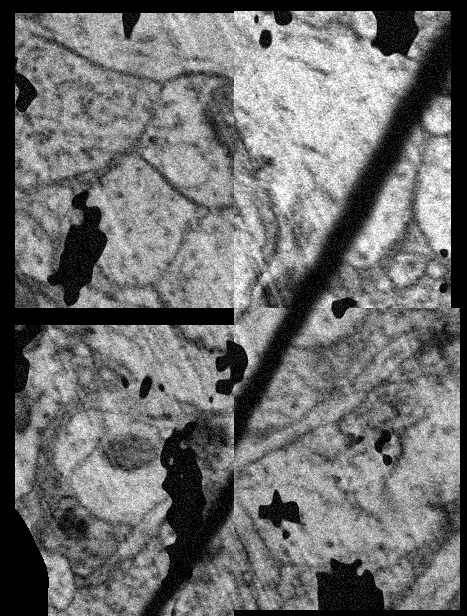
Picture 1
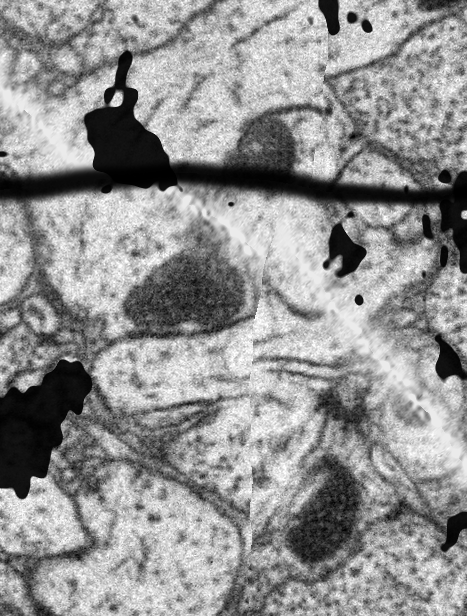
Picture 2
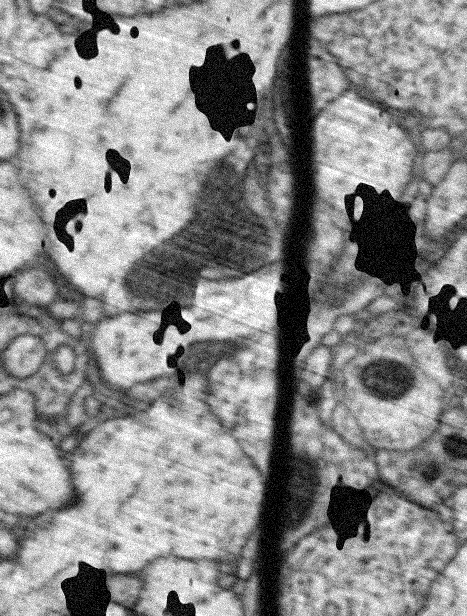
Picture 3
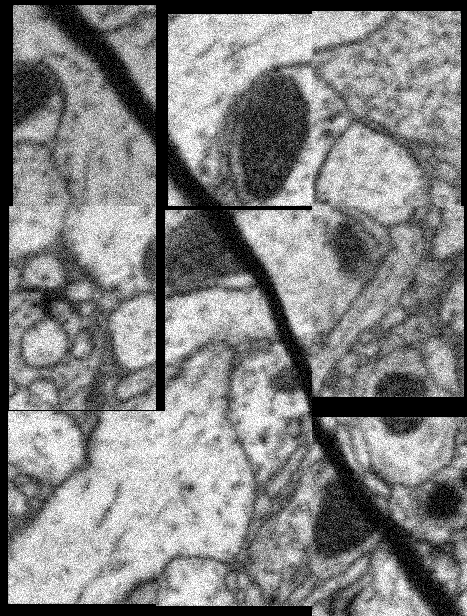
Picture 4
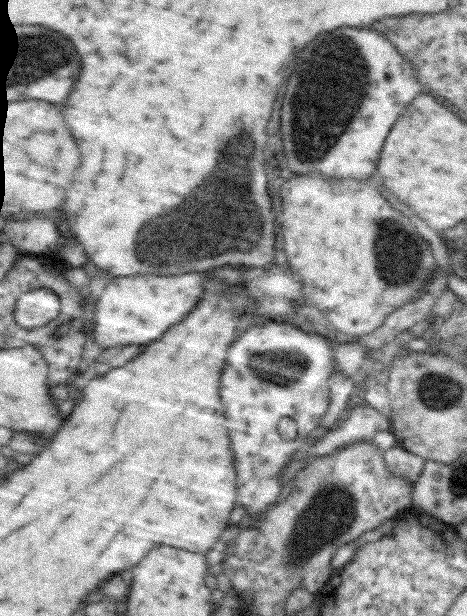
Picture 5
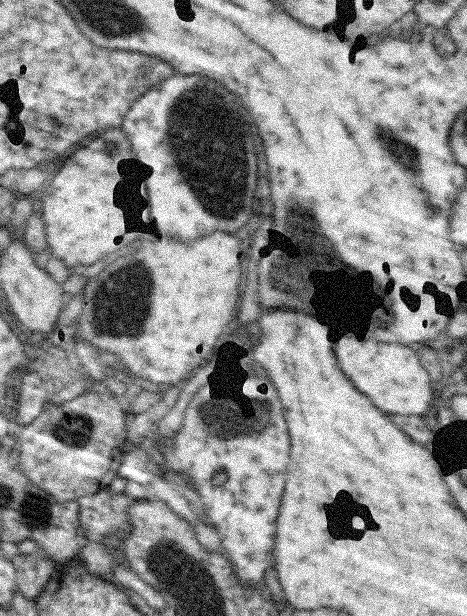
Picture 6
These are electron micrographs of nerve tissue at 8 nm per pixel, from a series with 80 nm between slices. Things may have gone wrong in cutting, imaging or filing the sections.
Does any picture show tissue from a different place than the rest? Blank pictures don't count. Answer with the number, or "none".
none

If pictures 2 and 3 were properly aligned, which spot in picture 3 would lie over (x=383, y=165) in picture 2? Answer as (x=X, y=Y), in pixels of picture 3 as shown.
(x=365, y=111)

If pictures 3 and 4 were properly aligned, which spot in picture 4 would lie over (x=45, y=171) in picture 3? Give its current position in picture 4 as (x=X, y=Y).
(x=79, y=154)

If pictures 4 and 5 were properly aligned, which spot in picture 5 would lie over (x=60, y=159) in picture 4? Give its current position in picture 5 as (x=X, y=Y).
(x=67, y=122)

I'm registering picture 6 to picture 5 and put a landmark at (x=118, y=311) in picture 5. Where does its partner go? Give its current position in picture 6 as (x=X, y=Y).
(x=400, y=375)

